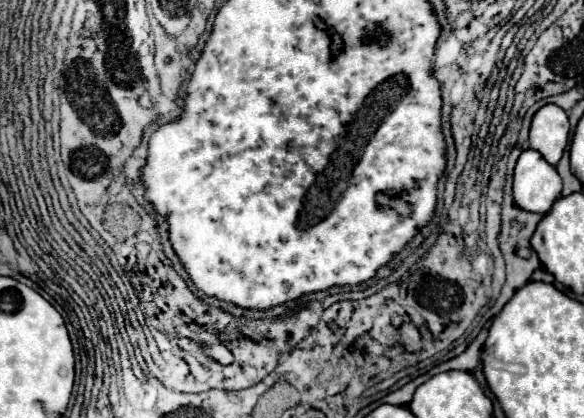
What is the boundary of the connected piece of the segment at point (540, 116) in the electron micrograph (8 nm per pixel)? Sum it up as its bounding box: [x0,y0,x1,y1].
[530,105,568,165]

